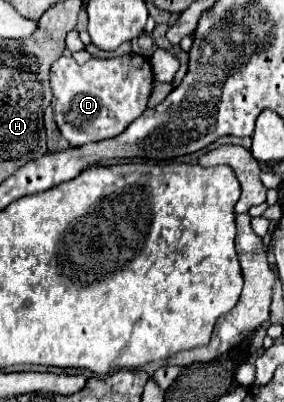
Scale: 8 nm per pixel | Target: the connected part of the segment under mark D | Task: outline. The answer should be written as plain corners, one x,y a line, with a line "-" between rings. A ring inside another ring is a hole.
130,53
114,59
90,59
78,65
72,57
62,55
50,69
54,91
54,119
70,145
84,145
120,135
146,109
152,91
152,67
144,55

